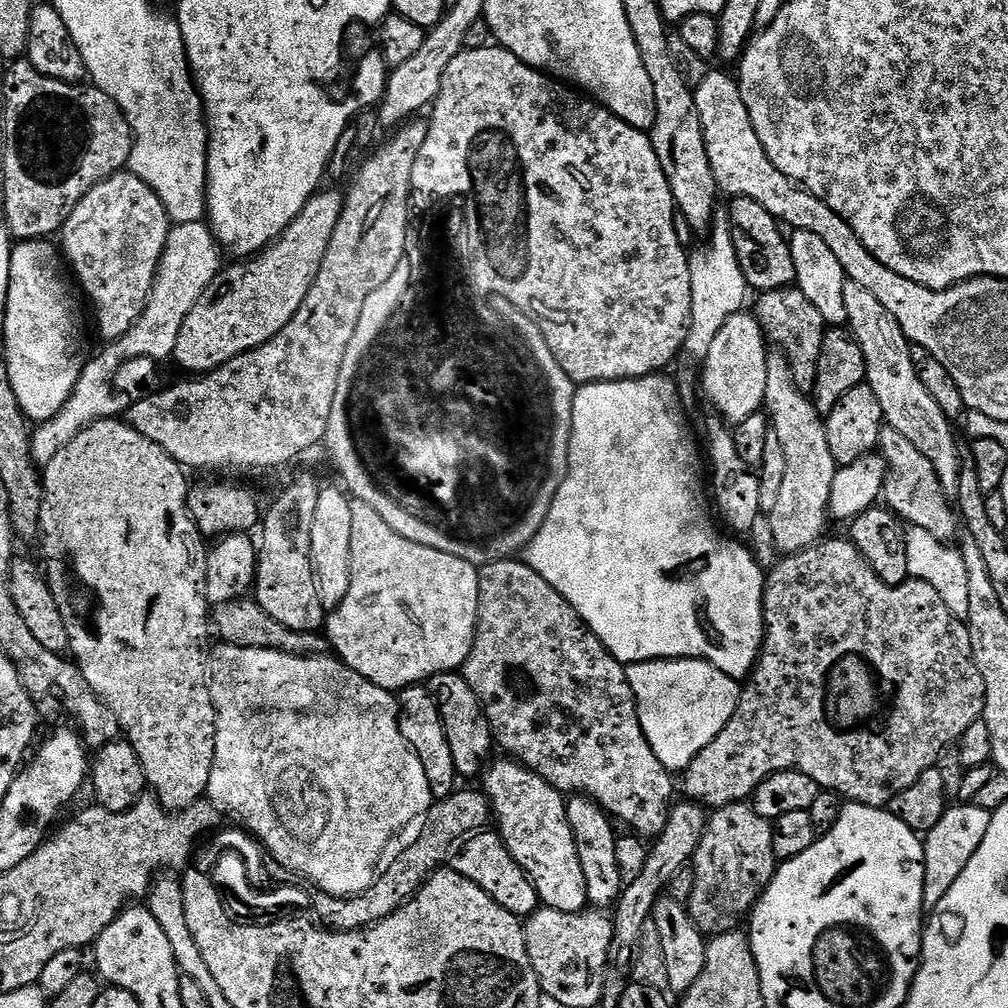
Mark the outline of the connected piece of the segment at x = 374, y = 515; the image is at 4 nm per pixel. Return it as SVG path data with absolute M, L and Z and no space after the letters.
M352 500L350 519L350 590L346 590L346 598L326 616L331 651L356 673L391 692L421 685L440 673L461 669L476 637L480 568L466 562L466 558L402 538L402 534L386 526L382 514L365 500Z

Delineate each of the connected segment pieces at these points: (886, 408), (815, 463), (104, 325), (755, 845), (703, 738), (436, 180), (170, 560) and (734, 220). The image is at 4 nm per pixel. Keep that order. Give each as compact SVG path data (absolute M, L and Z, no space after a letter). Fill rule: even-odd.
M848 280L844 285L844 297L846 298L846 314L848 315L847 327L855 340L862 346L862 354L866 358L866 370L868 378L866 383L878 394L878 402L882 406L887 427L898 430L898 434L910 438L926 458L930 458L930 466L938 474L938 480L942 482L944 493L948 497L955 497L958 490L958 478L960 477L960 448L956 446L956 436L952 433L953 421L948 419L942 410L938 410L938 402L930 398L930 390L922 386L918 374L914 370L912 361L912 344L906 338L902 326L866 290L858 286L858 282Z
M779 350L768 353L766 362L766 394L763 411L770 417L770 431L778 434L782 450L786 450L786 475L782 477L782 491L778 503L767 517L772 527L772 540L780 554L801 552L825 539L830 525L828 507L830 490L838 467L828 445L828 425L818 414L809 393L794 382L790 362Z
M130 170L115 172L74 206L58 240L75 283L84 287L96 311L96 324L105 341L122 338L122 334L138 322L152 293L152 283L172 225L162 198Z
M748 802L717 808L709 815L706 834L698 846L696 855L692 857L690 866L694 870L694 890L686 902L690 918L705 937L711 938L718 934L737 931L745 917L755 908L760 895L767 890L778 867L774 854L772 826L773 821L762 818L762 814L755 812Z
M647 660L641 664L627 665L626 671L646 742L650 742L650 750L658 754L658 762L662 762L662 766L666 766L673 774L688 768L694 757L706 750L706 746L710 746L718 734L722 734L740 701L741 685L722 674L722 670L707 660Z
M489 46L482 50L465 48L464 51L458 53L450 61L450 66L446 66L446 74L442 74L442 82L436 95L436 103L431 105L431 112L432 116L430 115L430 119L428 120L426 142L422 142L422 150L418 150L418 158L414 162L414 188L415 190L432 188L432 192L444 192L444 188L448 188L448 192L453 192L453 194L456 192L476 192L476 208L468 209L468 219L471 220L471 227L473 229L472 249L475 255L475 277L478 285L476 292L483 293L488 298L494 295L501 295L502 298L506 298L507 301L512 302L518 311L526 314L526 318L530 318L530 322L534 322L534 326L538 326L542 338L546 338L546 342L550 346L554 358L562 366L565 374L572 379L573 385L599 384L602 380L640 380L643 376L655 376L663 373L665 371L664 367L675 356L679 357L683 353L688 328L691 325L691 266L689 264L689 253L687 251L684 253L684 244L680 241L679 230L676 229L676 220L678 224L676 203L672 197L670 186L666 182L666 174L662 170L662 162L658 162L658 154L654 154L651 135L647 131L622 122L622 118L618 118L613 112L608 111L604 105L597 104L595 100L589 98L587 95L565 86L561 81L535 68L531 68L526 62L522 62L517 56L510 54L510 50L499 46Z
M123 419L97 420L89 428L82 429L74 442L58 450L49 464L43 465L44 500L40 504L39 535L44 536L46 579L54 594L54 602L58 602L58 610L62 610L62 622L66 622L68 652L86 682L90 682L94 694L98 694L106 707L114 710L114 718L118 718L121 733L134 746L142 762L145 785L167 812L182 812L207 793L216 749L216 711L208 689L210 605L206 598L206 562L209 545L188 513L190 480L184 476L187 476L185 469L174 458L170 458L162 446L154 446L150 438L138 434L138 430L131 428Z
M737 196L726 208L729 222L732 224L734 249L737 251L738 264L742 268L749 289L757 293L790 288L795 285L796 271L792 257L791 243L780 233L781 225L766 210L766 206L754 202L754 198Z

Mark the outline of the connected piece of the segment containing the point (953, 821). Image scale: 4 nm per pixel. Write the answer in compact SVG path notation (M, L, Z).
M953 803L942 814L942 819L934 830L930 830L923 837L924 841L924 889L922 898L924 907L928 910L935 910L938 902L958 882L962 870L966 870L970 858L974 858L974 853L978 846L982 846L982 838L986 838L986 830L990 830L992 813L982 810L982 806L973 803Z

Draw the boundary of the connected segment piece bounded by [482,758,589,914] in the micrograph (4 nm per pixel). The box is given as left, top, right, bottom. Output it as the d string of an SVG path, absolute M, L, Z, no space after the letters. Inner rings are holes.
M511 758L499 759L493 759L487 765L482 776L482 781L484 780L482 791L492 806L494 824L506 850L510 850L514 862L522 866L534 890L538 890L538 898L543 907L562 910L566 914L585 911L589 907L586 878L582 874L582 862L578 862L578 846L574 842L574 830L570 830L565 793L550 786L550 782L534 774L525 764L520 764Z

